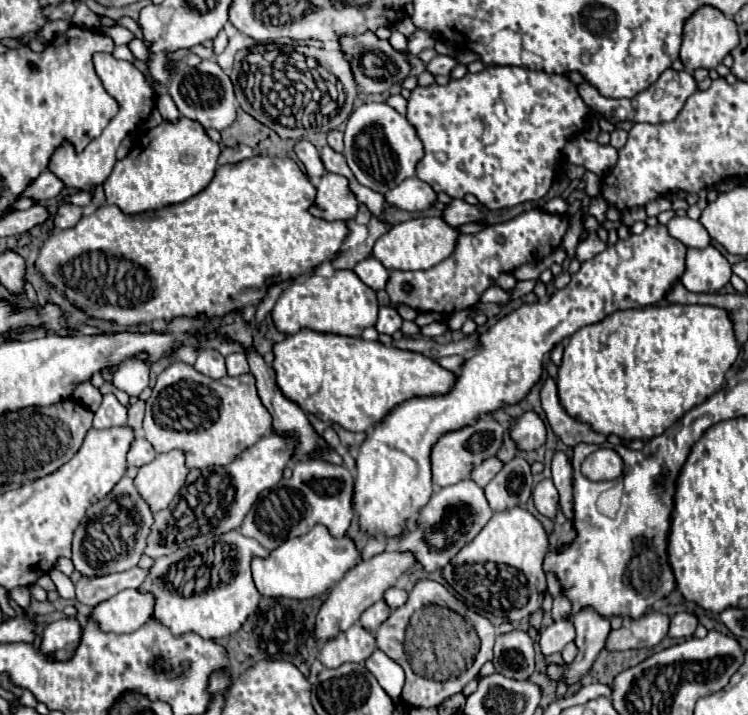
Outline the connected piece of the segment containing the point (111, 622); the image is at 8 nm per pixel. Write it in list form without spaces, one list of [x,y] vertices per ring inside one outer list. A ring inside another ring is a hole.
[[[123,590],[115,594],[113,598],[101,602],[93,610],[93,620],[99,622],[101,630],[105,632],[135,632],[139,630],[145,622],[153,618],[155,612],[155,596],[151,592],[141,592],[141,590]]]

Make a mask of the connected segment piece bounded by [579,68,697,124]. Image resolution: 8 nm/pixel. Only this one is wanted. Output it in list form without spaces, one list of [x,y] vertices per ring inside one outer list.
[[[665,70],[661,74],[661,78],[649,86],[647,90],[639,92],[635,98],[621,98],[621,100],[615,100],[615,98],[605,98],[599,94],[599,90],[591,84],[581,84],[579,86],[579,94],[581,98],[585,100],[587,106],[591,106],[595,112],[601,112],[609,122],[613,124],[621,124],[621,122],[651,122],[651,124],[657,124],[657,122],[671,122],[679,112],[681,108],[685,106],[685,100],[697,90],[697,82],[695,78],[689,74],[689,72],[675,72],[675,70]]]

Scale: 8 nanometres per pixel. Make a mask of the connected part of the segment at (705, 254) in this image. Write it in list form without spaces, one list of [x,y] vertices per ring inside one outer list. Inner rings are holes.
[[[707,246],[703,250],[687,250],[687,270],[681,276],[681,284],[689,292],[717,292],[729,284],[731,264],[715,248]]]

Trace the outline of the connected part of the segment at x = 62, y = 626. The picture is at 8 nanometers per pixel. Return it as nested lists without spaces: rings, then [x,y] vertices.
[[[61,618],[51,622],[43,632],[41,652],[49,660],[69,660],[81,640],[81,624],[77,618]]]

